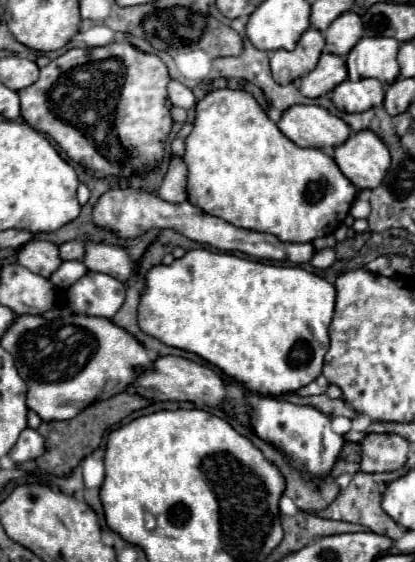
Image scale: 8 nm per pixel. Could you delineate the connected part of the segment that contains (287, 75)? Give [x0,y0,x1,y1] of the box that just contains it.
[271,28,325,84]

